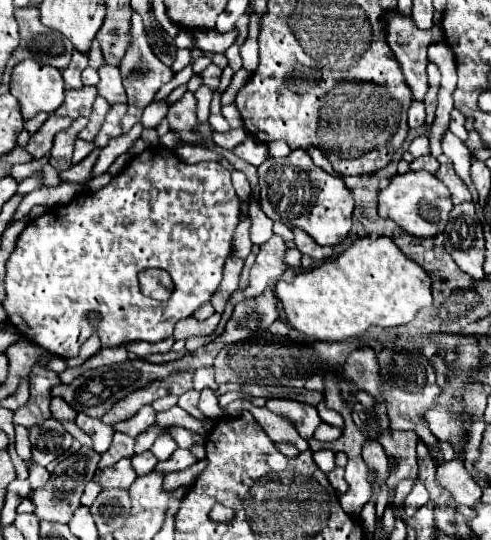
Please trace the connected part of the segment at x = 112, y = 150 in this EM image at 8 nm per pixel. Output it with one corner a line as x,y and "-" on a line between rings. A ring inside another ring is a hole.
136,124
130,132
126,132
126,134
122,134
122,136
114,138
112,142
108,142
108,146
100,150
100,158
98,158
96,166
94,166
94,176
100,176
102,172
106,172
106,170
110,168
110,164
112,164
120,154
128,152
128,148
134,144
134,140
140,138
142,130
144,130
144,126
142,126
142,124

